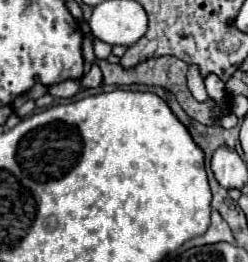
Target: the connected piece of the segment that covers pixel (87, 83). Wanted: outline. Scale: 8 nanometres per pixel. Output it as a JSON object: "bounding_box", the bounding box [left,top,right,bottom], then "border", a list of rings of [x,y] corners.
{"bounding_box":[82,63,102,89],"border":[[[92,63],[92,69],[82,77],[82,89],[86,87],[98,87],[102,83],[102,73],[96,63]]]}

